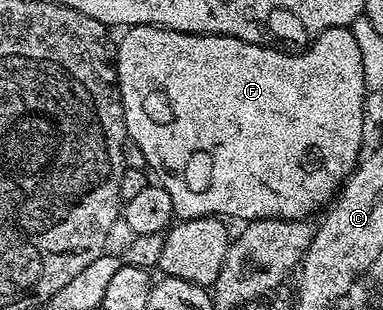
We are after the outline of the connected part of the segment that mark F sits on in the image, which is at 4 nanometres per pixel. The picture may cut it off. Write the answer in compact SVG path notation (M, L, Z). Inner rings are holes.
M138 24L127 29L128 32L120 40L120 45L114 48L114 67L116 69L116 84L118 85L118 99L120 102L120 111L124 122L124 131L127 139L138 146L142 150L147 167L156 171L155 179L161 188L166 190L166 194L170 194L170 202L172 203L172 211L180 220L193 220L199 216L215 216L217 218L229 218L233 216L239 222L247 222L249 220L303 220L311 217L315 208L323 209L339 193L345 180L351 176L352 171L356 169L358 161L361 159L362 151L360 147L364 144L364 128L366 121L364 116L364 97L366 89L364 87L364 79L362 78L362 54L358 51L358 42L354 42L354 34L351 27L331 28L326 30L321 36L315 37L311 41L312 44L305 52L279 52L273 46L265 46L262 44L248 44L244 40L239 40L233 36L202 36L198 32L175 32L169 28L155 28L149 24ZM276 108L304 108L304 112L300 112L300 128L288 128L288 124L292 124L292 120L288 120L288 116L276 116Z

